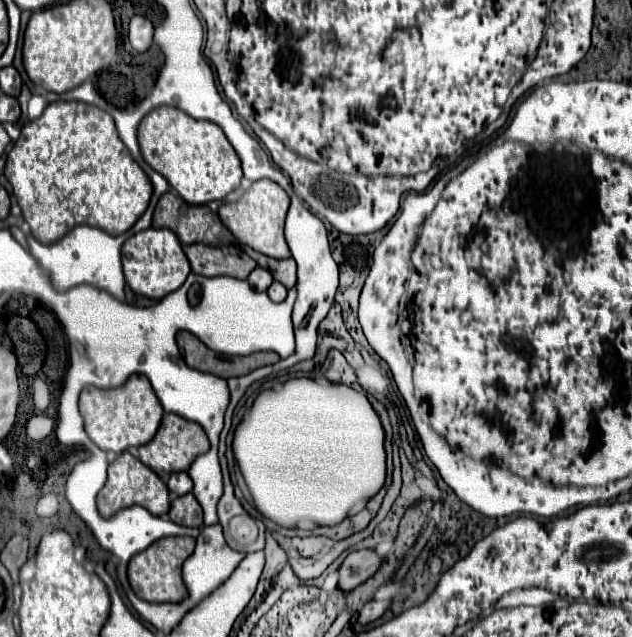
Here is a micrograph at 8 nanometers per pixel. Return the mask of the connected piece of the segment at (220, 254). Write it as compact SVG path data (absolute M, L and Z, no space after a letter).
M203 243L183 245L183 251L191 263L193 273L215 277L215 275L229 275L237 279L247 279L247 275L257 267L253 259L241 249L241 255L237 249L231 247L211 247Z

